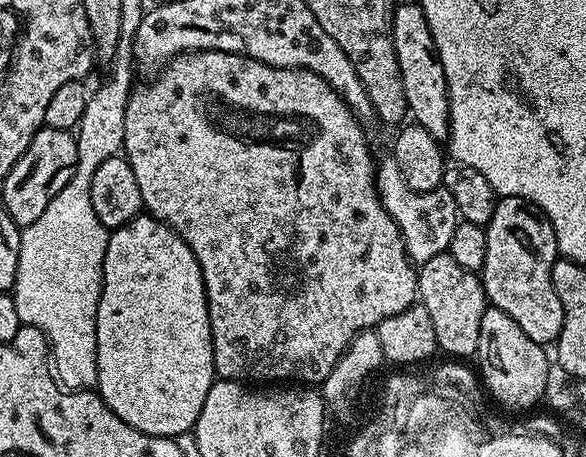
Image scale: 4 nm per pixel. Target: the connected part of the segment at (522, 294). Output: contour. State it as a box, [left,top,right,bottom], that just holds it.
[479,195,563,345]

